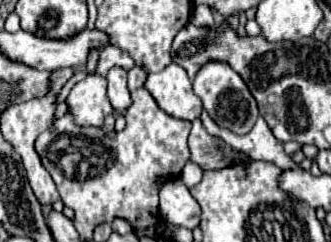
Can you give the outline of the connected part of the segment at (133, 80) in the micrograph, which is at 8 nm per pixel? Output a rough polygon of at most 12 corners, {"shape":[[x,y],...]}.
{"shape":[[141,67],[129,71],[129,89],[143,87],[147,73]]}

